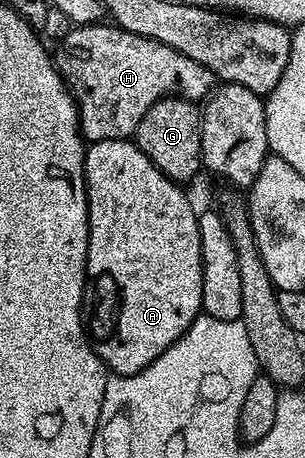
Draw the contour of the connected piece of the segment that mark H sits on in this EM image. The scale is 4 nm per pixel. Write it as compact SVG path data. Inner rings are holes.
M79 24L57 42L53 61L79 109L79 132L88 143L130 139L145 112L163 98L184 98L202 103L217 85L215 73L197 60L161 44L156 38L137 36L114 24Z

